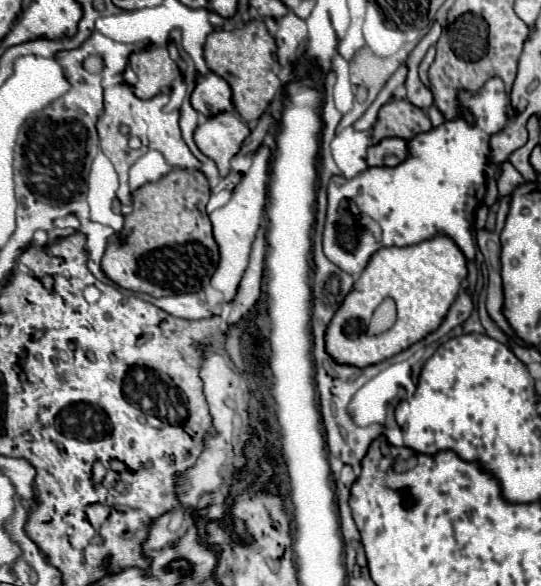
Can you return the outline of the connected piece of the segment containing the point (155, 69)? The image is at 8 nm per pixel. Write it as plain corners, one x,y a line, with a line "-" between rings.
167,48
135,52
131,54
129,64
137,74
137,84
133,86
137,98
153,98
161,90
169,88
175,78
181,76

